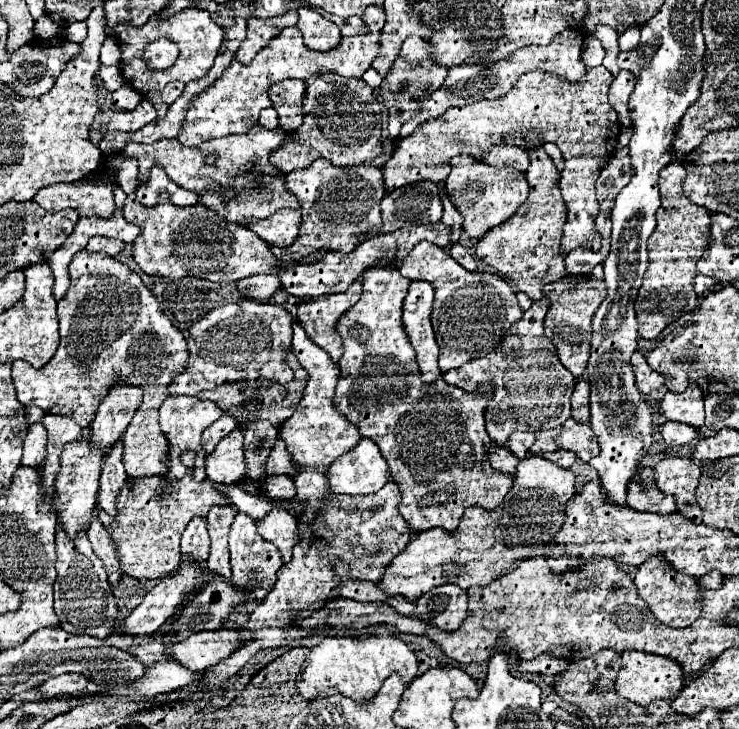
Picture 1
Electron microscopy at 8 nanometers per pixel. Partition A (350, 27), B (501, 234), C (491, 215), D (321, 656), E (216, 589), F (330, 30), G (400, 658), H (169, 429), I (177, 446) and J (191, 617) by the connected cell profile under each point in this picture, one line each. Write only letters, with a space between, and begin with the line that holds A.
A
B
C
D G
E J
F
H I

